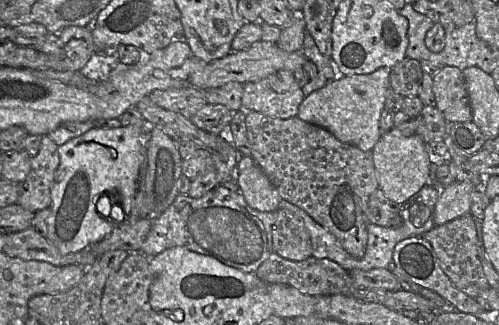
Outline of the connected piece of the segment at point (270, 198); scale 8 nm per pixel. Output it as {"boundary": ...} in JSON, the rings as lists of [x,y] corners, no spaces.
{"boundary":[[[240,157],[236,180],[251,208],[261,212],[275,212],[279,209],[282,199],[277,189],[251,157]]]}

